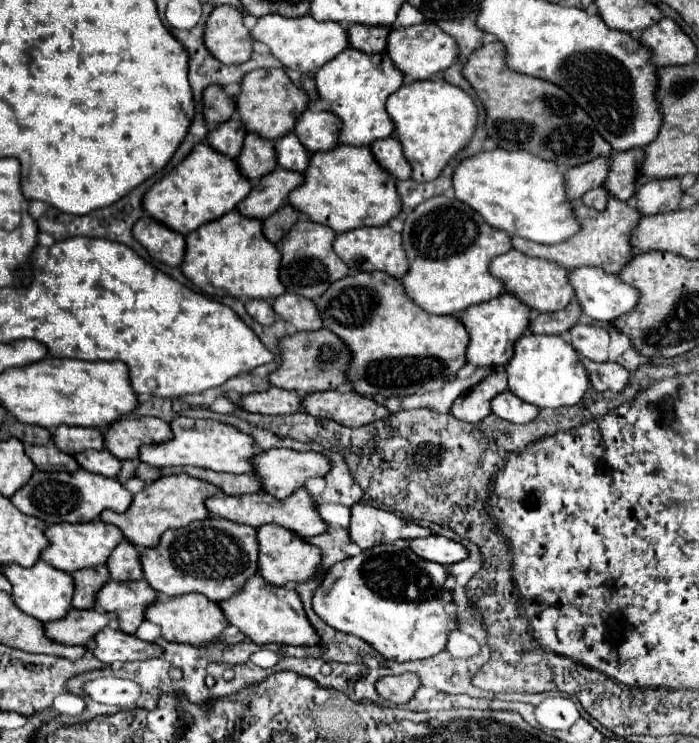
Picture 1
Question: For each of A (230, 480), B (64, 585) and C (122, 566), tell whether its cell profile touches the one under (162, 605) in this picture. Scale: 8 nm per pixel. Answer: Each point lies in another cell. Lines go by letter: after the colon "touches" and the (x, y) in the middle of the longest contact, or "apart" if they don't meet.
A: apart
B: apart
C: apart

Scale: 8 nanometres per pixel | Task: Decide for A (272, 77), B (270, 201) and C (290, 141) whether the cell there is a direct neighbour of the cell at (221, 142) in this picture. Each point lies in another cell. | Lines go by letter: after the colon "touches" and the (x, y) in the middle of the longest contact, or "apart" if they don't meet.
A: touches (241, 122)
B: apart
C: apart

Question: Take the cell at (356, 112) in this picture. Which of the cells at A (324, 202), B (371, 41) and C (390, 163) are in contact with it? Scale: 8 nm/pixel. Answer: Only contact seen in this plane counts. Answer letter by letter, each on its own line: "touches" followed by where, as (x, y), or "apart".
A: touches (353, 144)
B: touches (365, 52)
C: touches (381, 138)

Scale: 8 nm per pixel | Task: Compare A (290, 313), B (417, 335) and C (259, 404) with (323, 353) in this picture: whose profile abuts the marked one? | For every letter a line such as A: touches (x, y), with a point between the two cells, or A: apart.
A: touches (308, 331)
B: touches (346, 347)
C: touches (287, 390)

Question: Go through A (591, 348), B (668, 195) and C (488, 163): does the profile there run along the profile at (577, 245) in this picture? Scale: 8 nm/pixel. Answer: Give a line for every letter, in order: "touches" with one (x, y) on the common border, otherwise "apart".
A: apart
B: touches (635, 209)
C: touches (557, 241)

